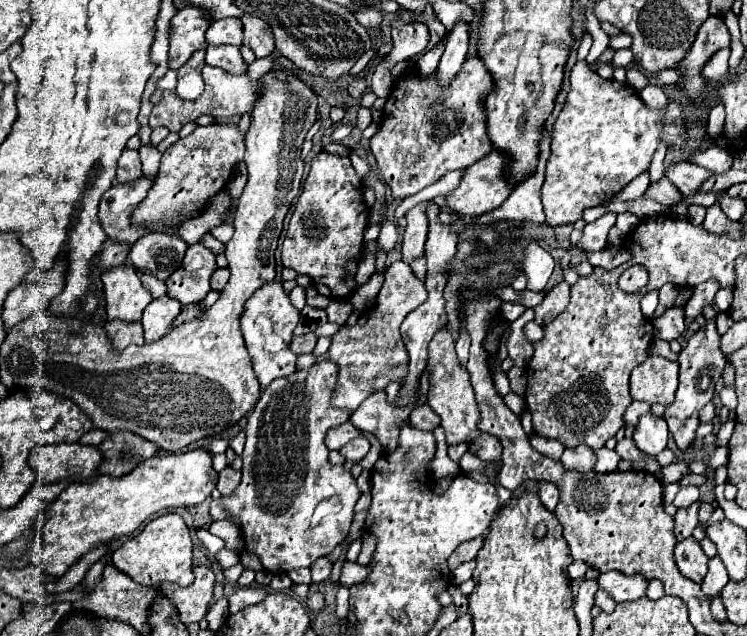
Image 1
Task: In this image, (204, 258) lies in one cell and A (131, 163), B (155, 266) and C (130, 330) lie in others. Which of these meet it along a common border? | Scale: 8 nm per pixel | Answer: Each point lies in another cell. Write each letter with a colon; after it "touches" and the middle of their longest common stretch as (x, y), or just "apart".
A: apart
B: touches (178, 266)
C: apart

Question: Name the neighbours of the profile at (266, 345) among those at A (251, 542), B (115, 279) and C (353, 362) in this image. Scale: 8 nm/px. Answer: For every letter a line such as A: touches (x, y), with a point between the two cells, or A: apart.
A: touches (279, 377)
B: apart
C: apart

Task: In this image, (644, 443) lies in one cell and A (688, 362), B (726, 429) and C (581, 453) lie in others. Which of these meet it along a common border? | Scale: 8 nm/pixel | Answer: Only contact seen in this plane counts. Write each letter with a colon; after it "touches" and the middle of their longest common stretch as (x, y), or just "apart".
A: touches (667, 424)
B: apart
C: apart

